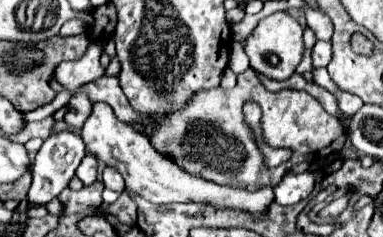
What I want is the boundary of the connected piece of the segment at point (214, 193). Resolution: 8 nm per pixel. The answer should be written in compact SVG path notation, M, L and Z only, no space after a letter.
M94 104L92 114L80 132L80 138L86 144L86 154L100 158L106 166L112 166L122 174L126 182L126 192L136 192L152 204L200 202L200 204L210 204L214 208L232 208L232 210L246 212L254 218L264 218L268 216L270 204L274 202L274 194L270 186L260 188L256 192L248 192L240 188L218 186L214 182L182 172L172 160L166 160L162 154L158 154L154 146L150 144L150 140L146 140L146 136L134 132L128 124L122 124L114 116L108 104Z

